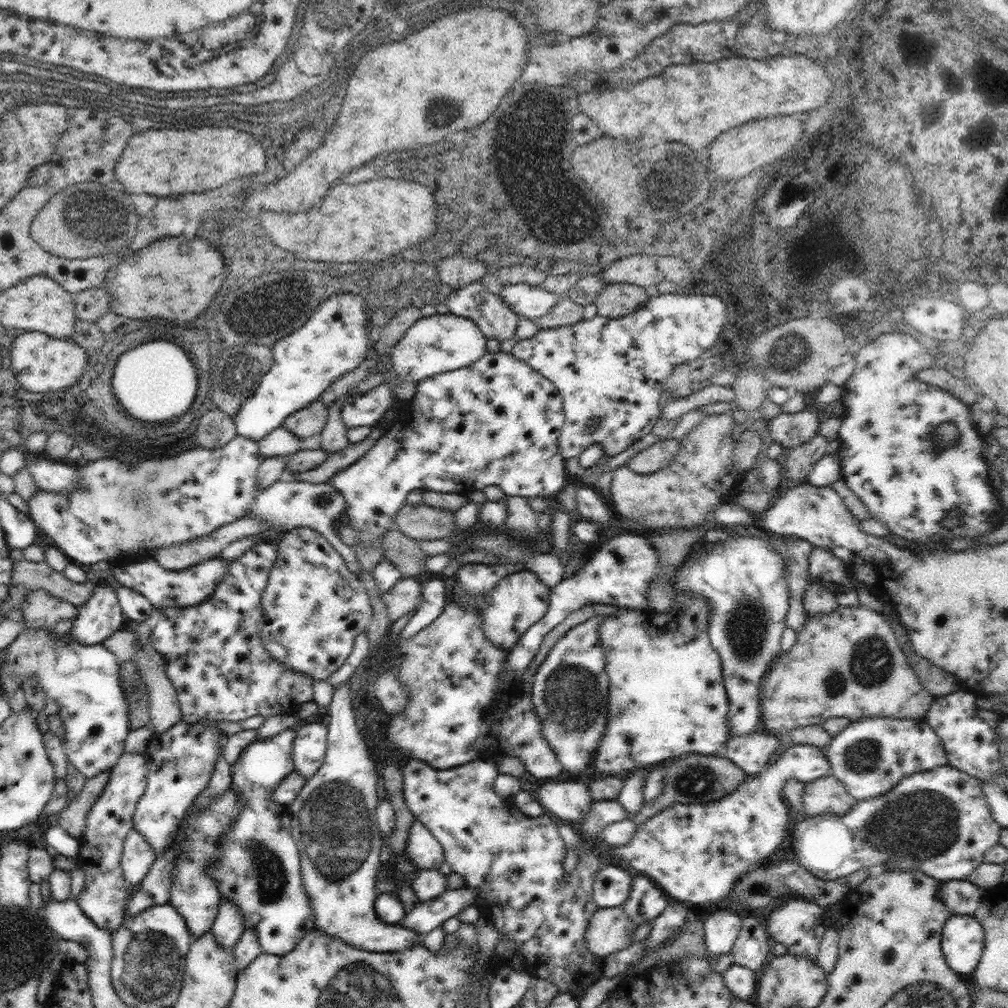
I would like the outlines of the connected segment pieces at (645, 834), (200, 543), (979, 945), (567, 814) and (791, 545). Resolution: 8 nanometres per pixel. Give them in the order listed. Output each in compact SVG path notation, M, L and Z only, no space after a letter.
M789 744L789 748L761 772L745 774L745 780L727 796L709 804L671 804L635 828L629 844L613 848L633 872L645 874L657 884L665 896L689 904L689 908L717 902L723 908L739 912L741 906L729 898L735 884L753 866L761 866L785 836L787 804L783 802L783 786L787 780L809 784L829 774L829 764L819 748Z
M243 516L231 524L219 526L211 534L157 548L153 552L153 558L167 570L185 570L193 564L213 560L215 554L219 554L229 542L257 534L261 534L259 522L253 520L251 516Z
M953 914L941 930L941 950L955 974L973 974L985 946L983 926L967 914Z
M543 780L537 788L539 806L553 818L563 822L581 824L581 818L589 812L591 796L587 786L579 784L579 780Z
M771 536L775 550L789 558L787 562L787 590L789 590L789 610L787 610L787 628L795 630L797 634L805 628L809 616L803 608L803 596L809 588L811 574L809 574L809 554L813 550L807 540L785 538L785 536Z

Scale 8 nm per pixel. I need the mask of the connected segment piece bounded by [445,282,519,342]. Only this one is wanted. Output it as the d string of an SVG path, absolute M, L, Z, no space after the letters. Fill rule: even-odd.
M481 282L453 290L445 300L449 314L471 320L479 332L489 340L511 340L517 332L519 318L505 306L497 292Z

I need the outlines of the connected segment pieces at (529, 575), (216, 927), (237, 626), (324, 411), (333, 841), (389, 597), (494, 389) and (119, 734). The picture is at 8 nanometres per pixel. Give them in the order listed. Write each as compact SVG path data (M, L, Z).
M525 570L503 576L487 594L467 592L455 576L443 578L443 582L447 592L447 604L457 604L459 608L465 610L475 610L481 618L481 628L487 640L505 652L509 652L517 644L517 640L523 636L523 632L527 632L527 628L531 628L535 622L539 622L545 616L549 606L551 590L533 572L525 572Z
M223 898L217 916L213 920L211 932L215 934L215 940L223 946L223 948L231 948L237 944L237 940L243 934L243 916L239 912L239 906L235 902L231 902L229 898Z
M255 542L249 550L245 550L239 558L235 558L233 562L227 562L227 574L223 576L223 580L215 586L213 594L207 596L207 600L199 602L199 604L193 604L193 606L157 606L157 622L151 630L151 636L147 638L149 644L147 648L159 656L159 660L165 662L165 674L167 674L167 680L171 682L173 690L175 690L175 696L177 696L177 706L179 706L179 712L181 712L181 722L185 724L195 724L195 722L245 722L247 718L253 718L253 716L297 716L299 708L303 702L313 702L313 680L309 680L309 676L305 672L299 672L283 662L279 662L275 656L271 656L265 646L261 644L261 618L263 618L263 590L269 582L269 572L273 568L277 560L277 548L275 544L265 544L265 542Z
M315 400L307 408L301 408L291 416L287 416L287 420L283 422L283 428L287 428L299 440L305 440L313 434L319 434L325 428L327 418L329 418L329 408L323 402Z
M339 684L333 690L333 700L327 708L329 726L327 726L327 752L319 766L319 770L307 780L301 788L297 798L291 802L289 808L289 822L291 822L291 838L297 846L301 858L301 878L305 892L311 898L311 908L315 914L315 926L323 928L325 934L341 938L349 946L367 950L367 952L403 952L415 944L423 944L423 936L403 928L401 924L389 926L383 924L375 914L375 882L379 876L379 848L383 846L383 836L375 824L375 806L377 794L375 784L379 774L375 774L373 762L367 754L365 744L359 738L359 730L353 720L351 712L351 688L349 684Z
M401 578L387 594L381 596L391 622L397 622L401 616L407 616L411 610L417 608L421 600L423 584L413 578Z
M495 352L485 354L467 368L431 376L417 384L407 412L411 416L399 418L357 464L351 464L329 480L345 498L343 520L345 528L357 534L353 544L371 546L389 532L395 524L395 514L411 490L461 494L465 498L475 490L483 492L487 486L501 488L507 498L545 498L547 494L563 490L565 458L559 452L559 436L565 424L563 400L555 384L523 360Z
M25 630L17 634L7 652L5 668L13 670L19 680L33 674L47 700L57 704L57 716L65 728L63 752L67 762L75 764L85 778L111 770L123 756L127 728L127 702L123 700L117 674L119 662L103 644L83 646L69 636L55 638L49 630Z

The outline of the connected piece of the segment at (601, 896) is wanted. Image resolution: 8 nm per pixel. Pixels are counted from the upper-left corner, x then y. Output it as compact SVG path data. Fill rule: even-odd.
M607 866L601 868L595 874L595 882L591 888L593 902L597 908L617 908L627 902L629 890L631 890L631 874L617 868L617 866Z

